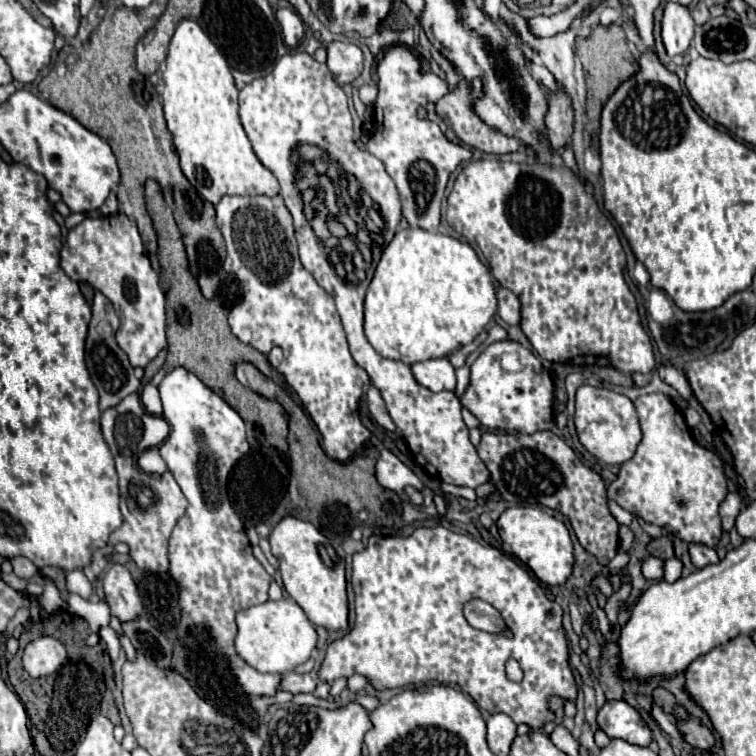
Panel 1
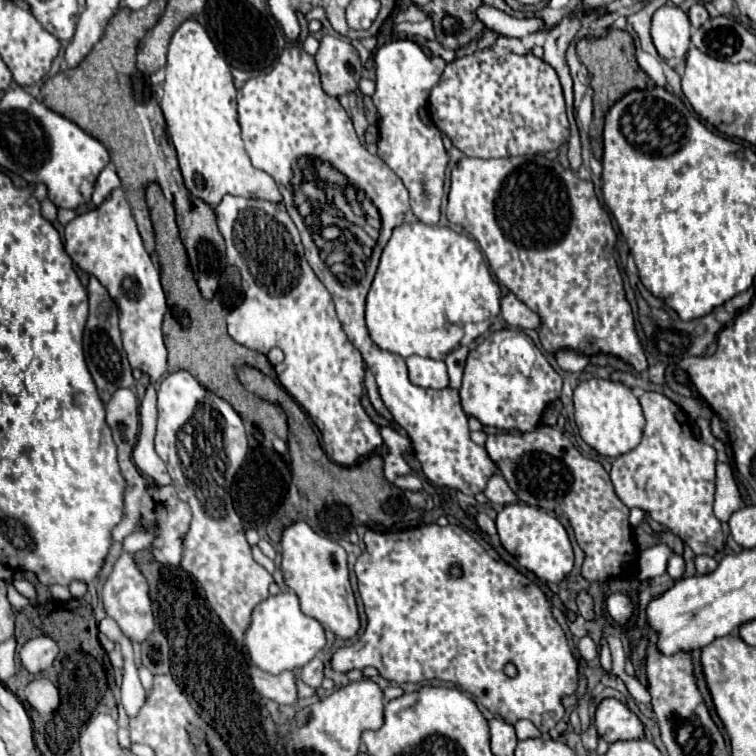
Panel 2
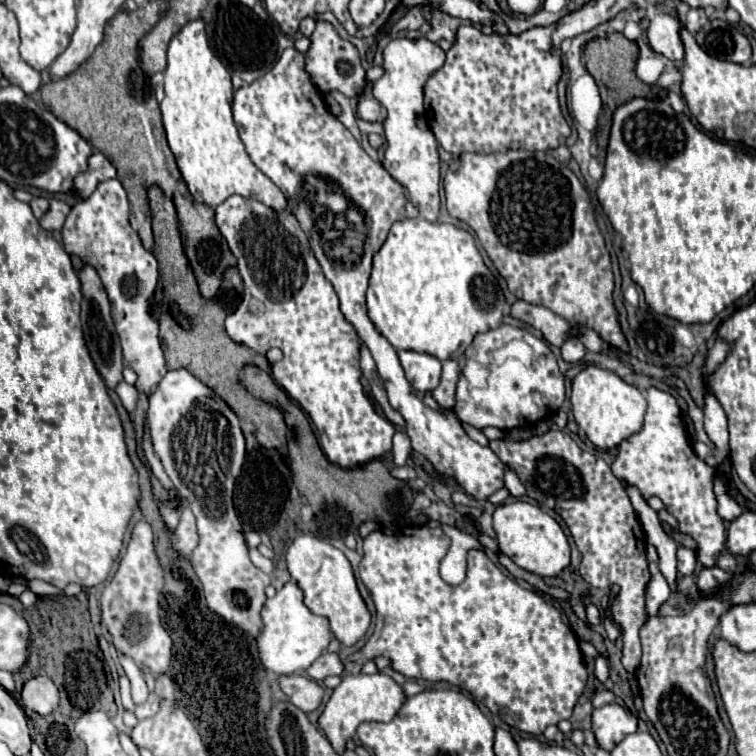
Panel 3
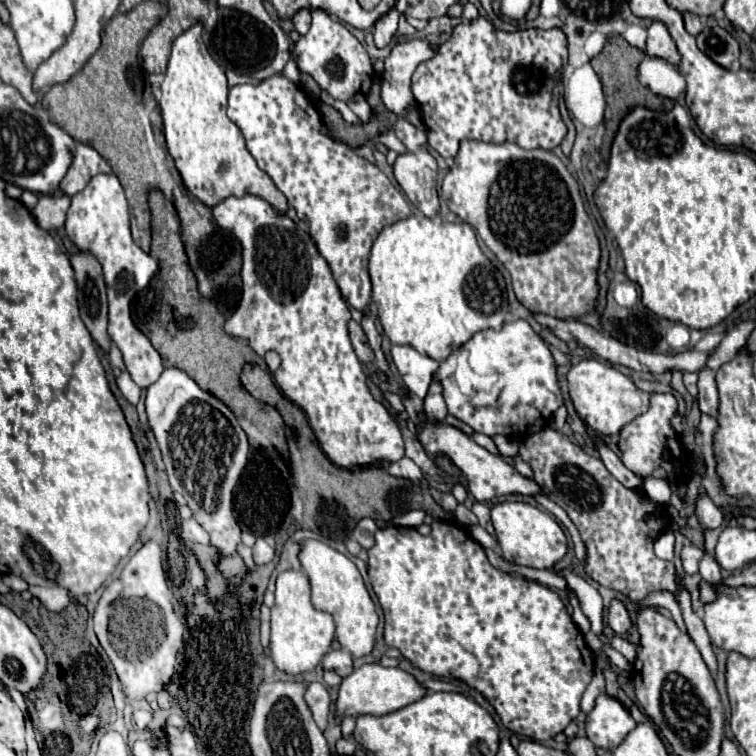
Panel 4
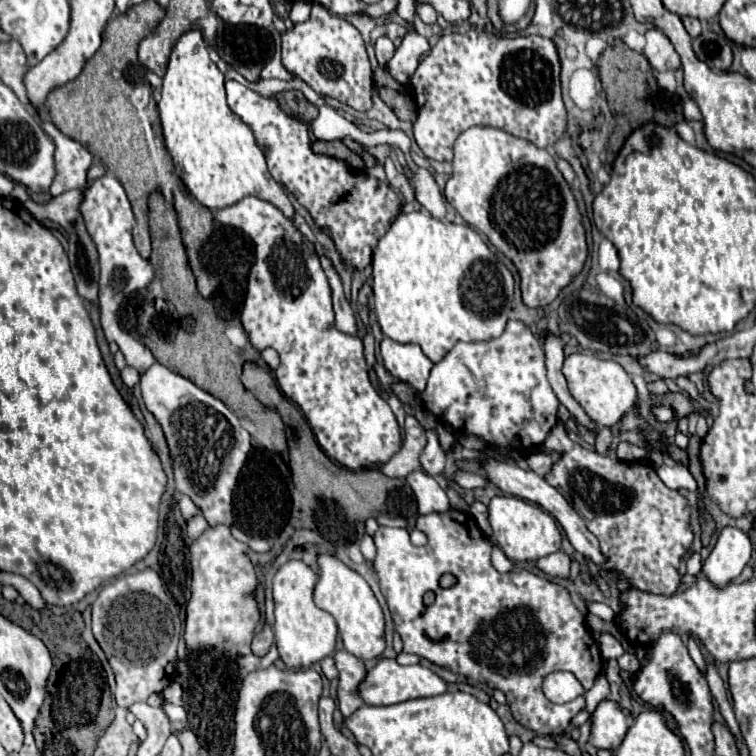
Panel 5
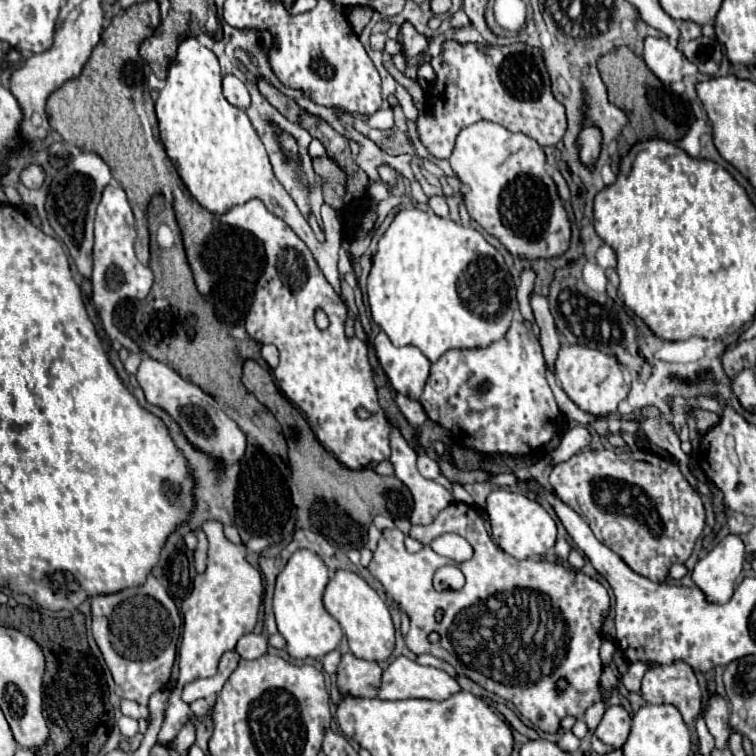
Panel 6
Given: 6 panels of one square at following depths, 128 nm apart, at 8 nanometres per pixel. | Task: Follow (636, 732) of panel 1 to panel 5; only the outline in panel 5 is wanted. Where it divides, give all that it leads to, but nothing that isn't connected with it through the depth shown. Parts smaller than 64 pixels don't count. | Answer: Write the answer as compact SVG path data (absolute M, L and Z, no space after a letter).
M602 700L592 712L588 742L594 748L616 750L622 744L628 728L630 728L630 720L622 712L622 708L612 700Z

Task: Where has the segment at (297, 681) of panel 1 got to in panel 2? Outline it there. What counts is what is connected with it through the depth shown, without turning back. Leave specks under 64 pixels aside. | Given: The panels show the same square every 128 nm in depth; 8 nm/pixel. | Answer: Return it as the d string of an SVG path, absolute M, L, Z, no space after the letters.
M314 658L312 662L308 662L304 668L302 668L302 682L308 684L310 688L320 688L322 684L322 660L320 658Z

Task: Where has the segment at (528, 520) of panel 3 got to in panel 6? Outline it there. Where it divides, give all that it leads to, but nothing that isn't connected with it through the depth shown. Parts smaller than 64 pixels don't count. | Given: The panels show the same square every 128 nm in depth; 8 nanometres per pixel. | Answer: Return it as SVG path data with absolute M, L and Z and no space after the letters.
M494 490L488 496L486 512L490 518L490 532L496 544L510 556L524 560L532 556L542 556L556 544L556 524L552 516L536 502L526 498L524 494Z

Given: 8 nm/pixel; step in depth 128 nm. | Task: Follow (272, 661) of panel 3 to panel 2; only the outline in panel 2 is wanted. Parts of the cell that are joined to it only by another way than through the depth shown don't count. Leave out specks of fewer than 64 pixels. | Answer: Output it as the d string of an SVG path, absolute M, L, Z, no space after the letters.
M282 592L276 596L268 596L268 600L260 602L252 620L244 634L244 644L248 648L252 664L270 674L280 674L282 670L294 670L308 664L326 644L324 628L318 620L306 616L300 610L298 598L294 592Z

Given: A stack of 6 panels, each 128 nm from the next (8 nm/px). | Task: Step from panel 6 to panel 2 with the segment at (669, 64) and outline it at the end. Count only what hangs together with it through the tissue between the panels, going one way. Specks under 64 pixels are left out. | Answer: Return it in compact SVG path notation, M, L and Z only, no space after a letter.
M662 6L652 18L652 40L664 60L684 58L690 48L690 20L678 6Z

